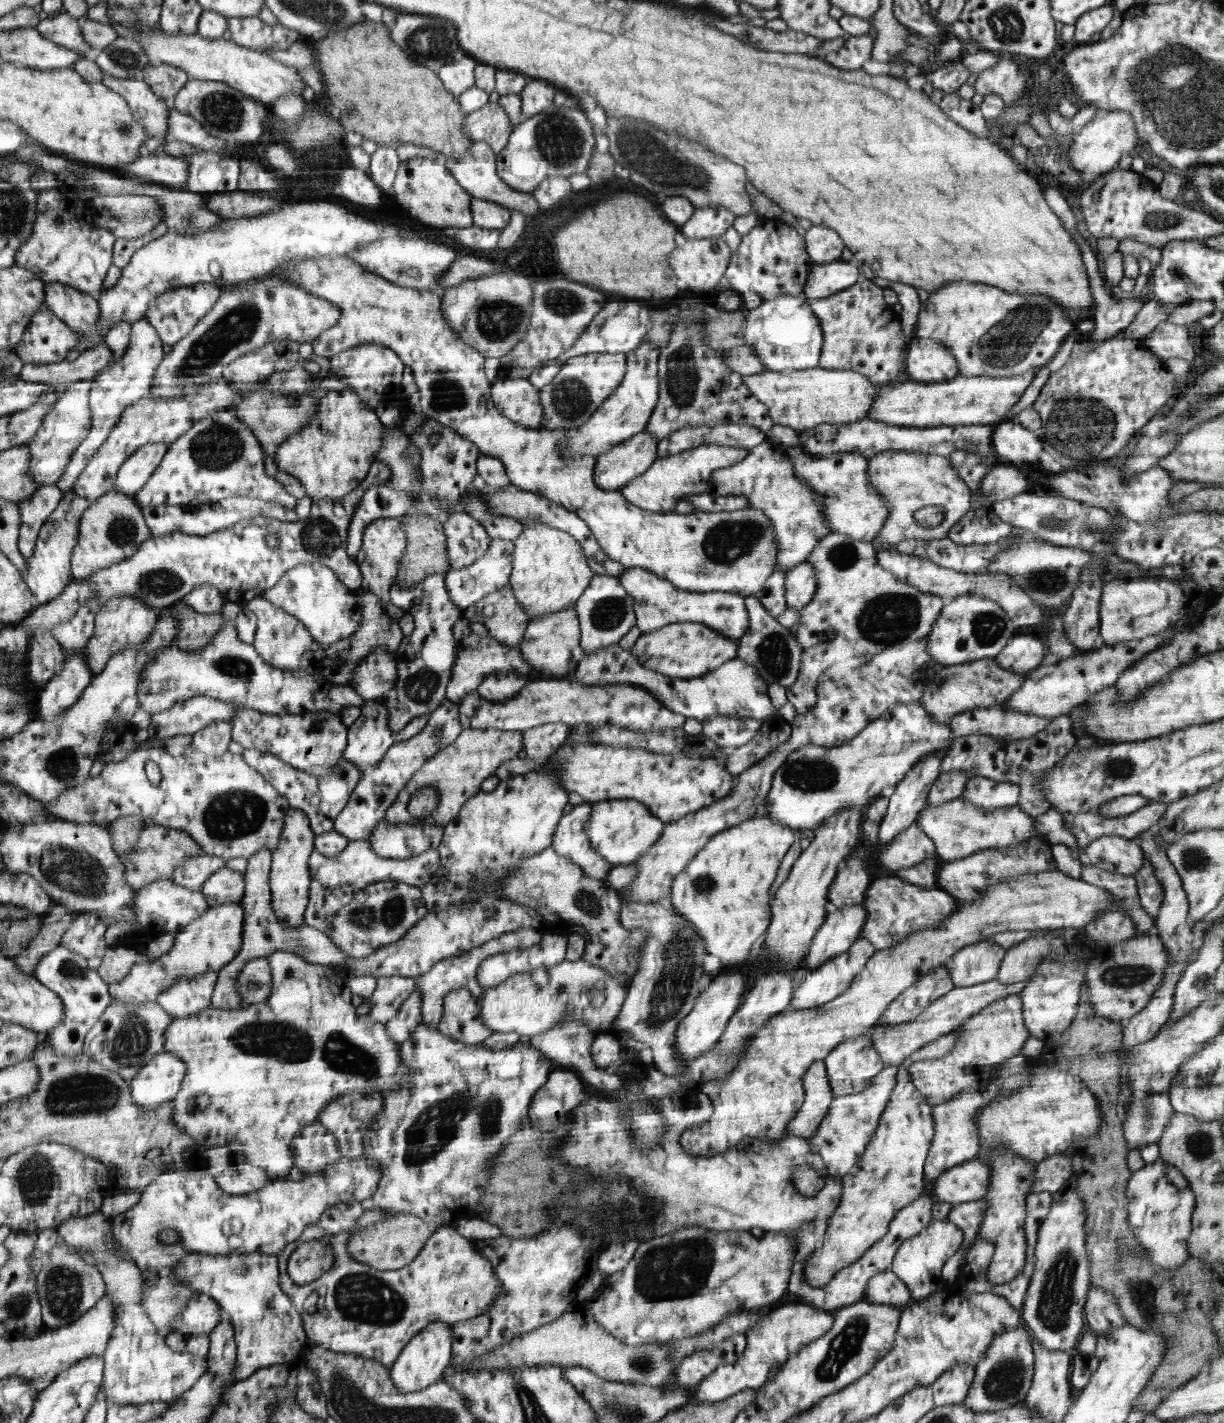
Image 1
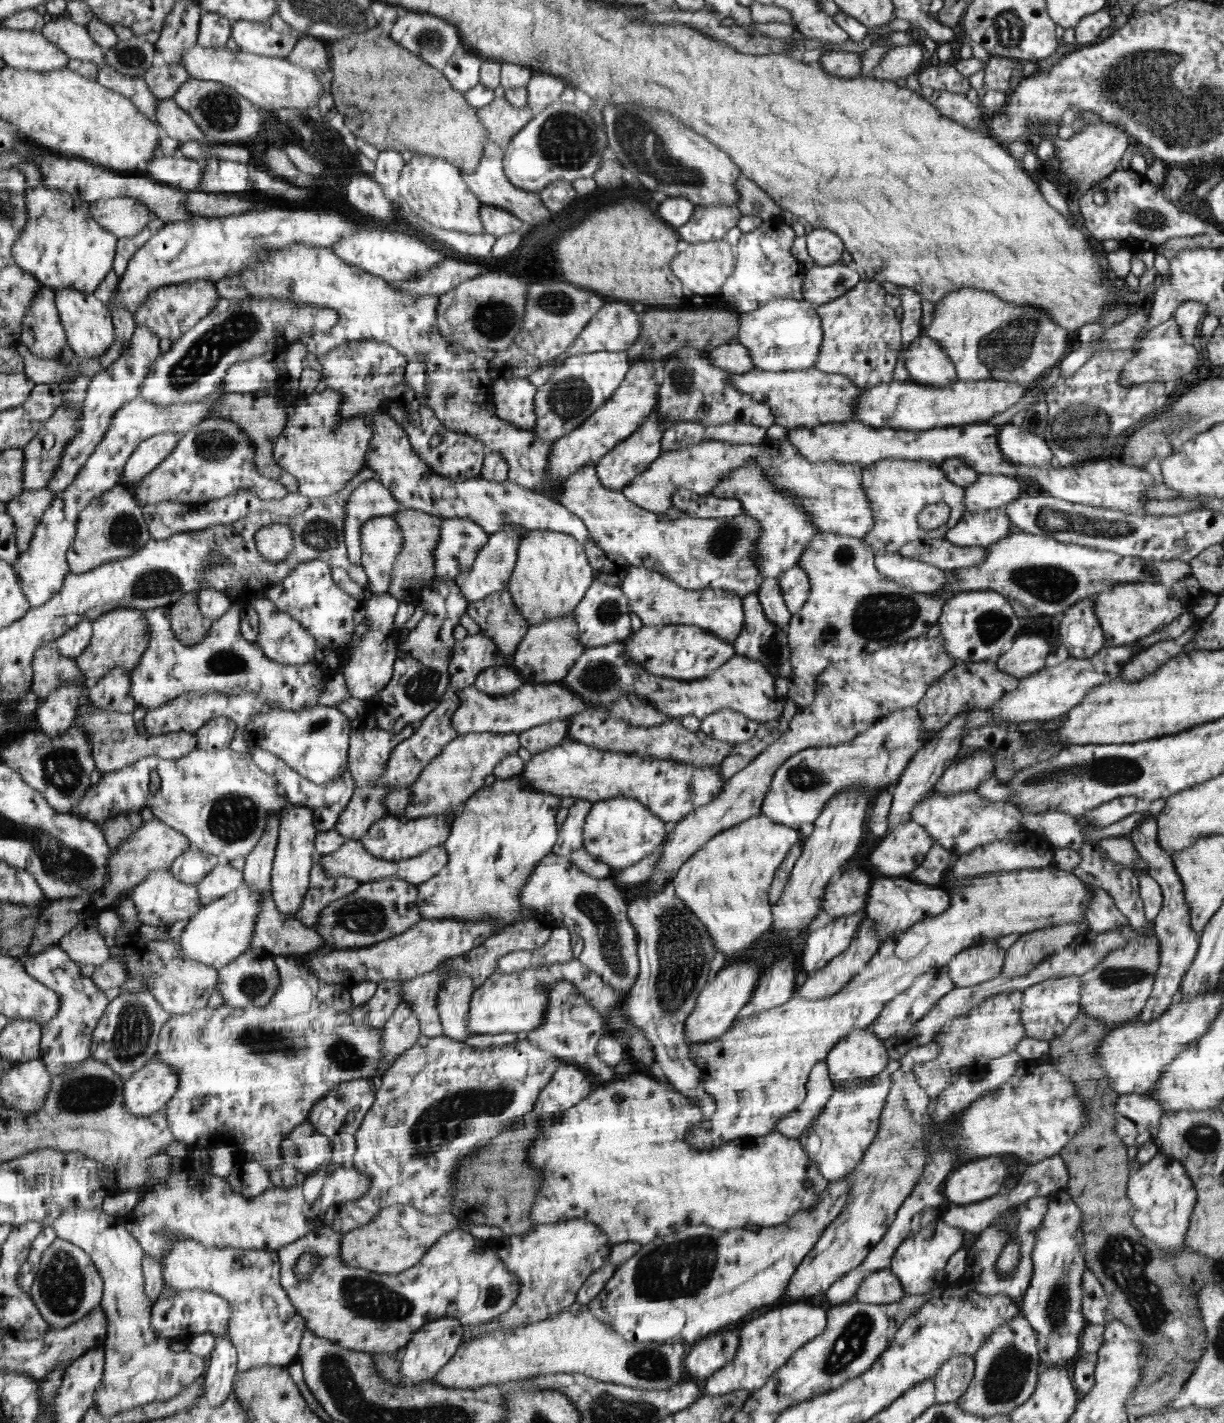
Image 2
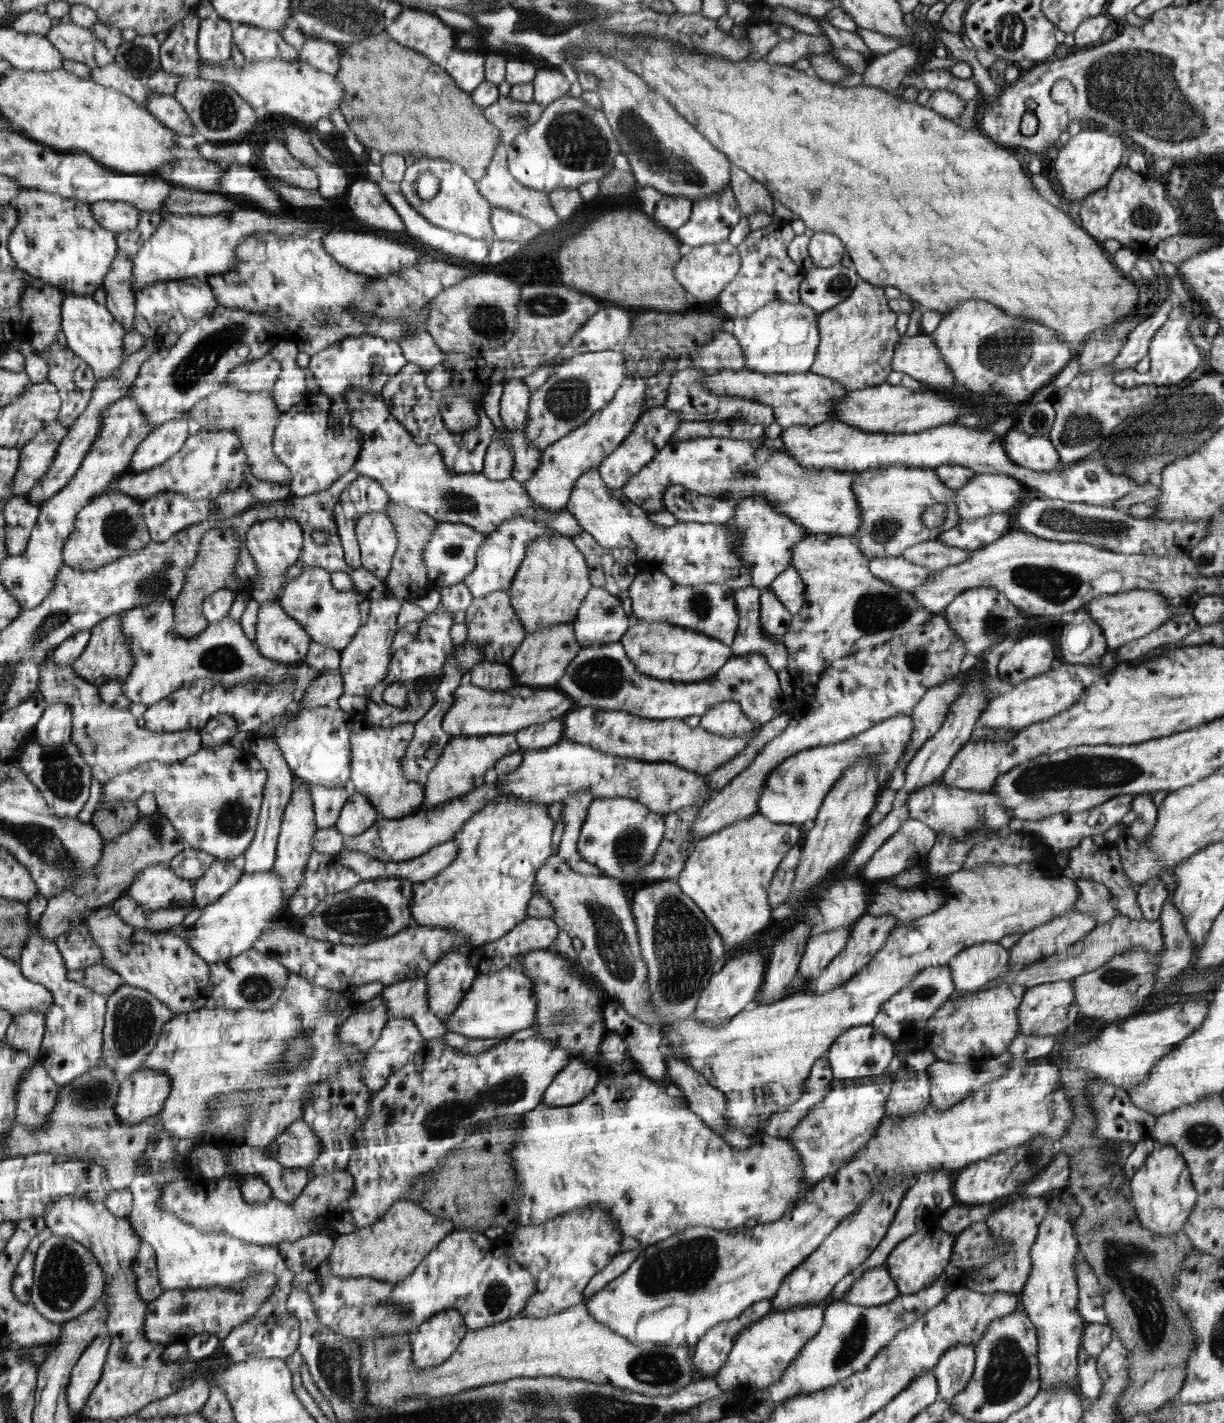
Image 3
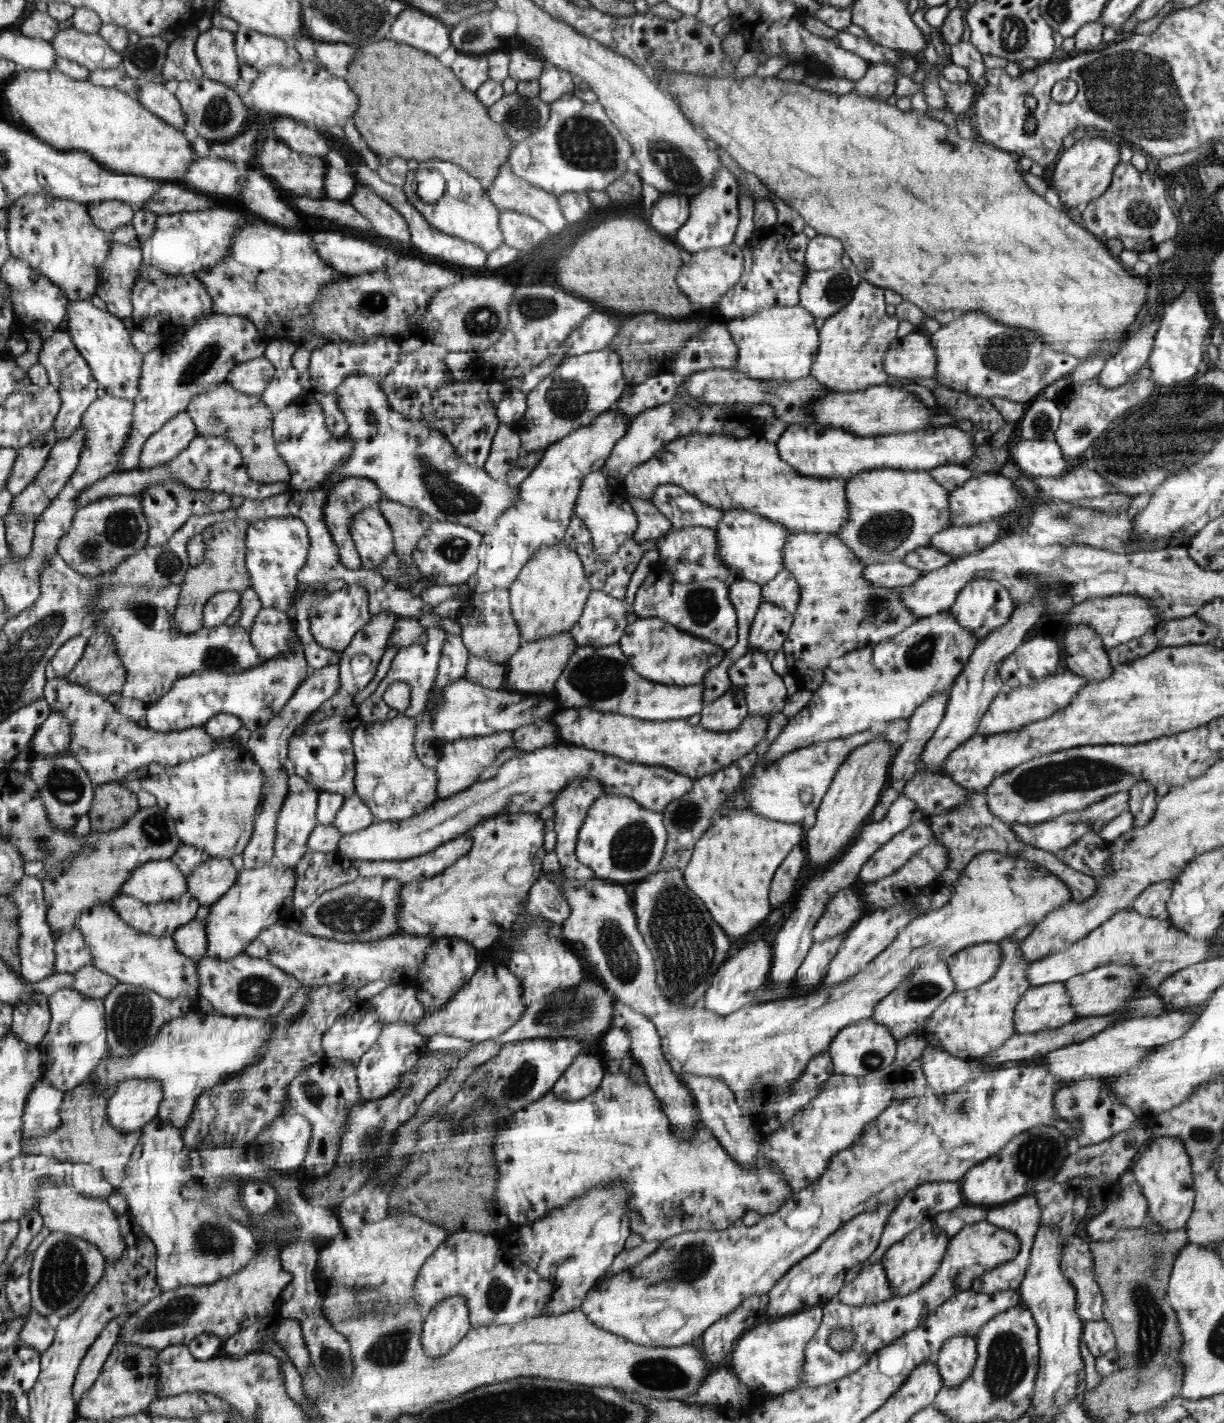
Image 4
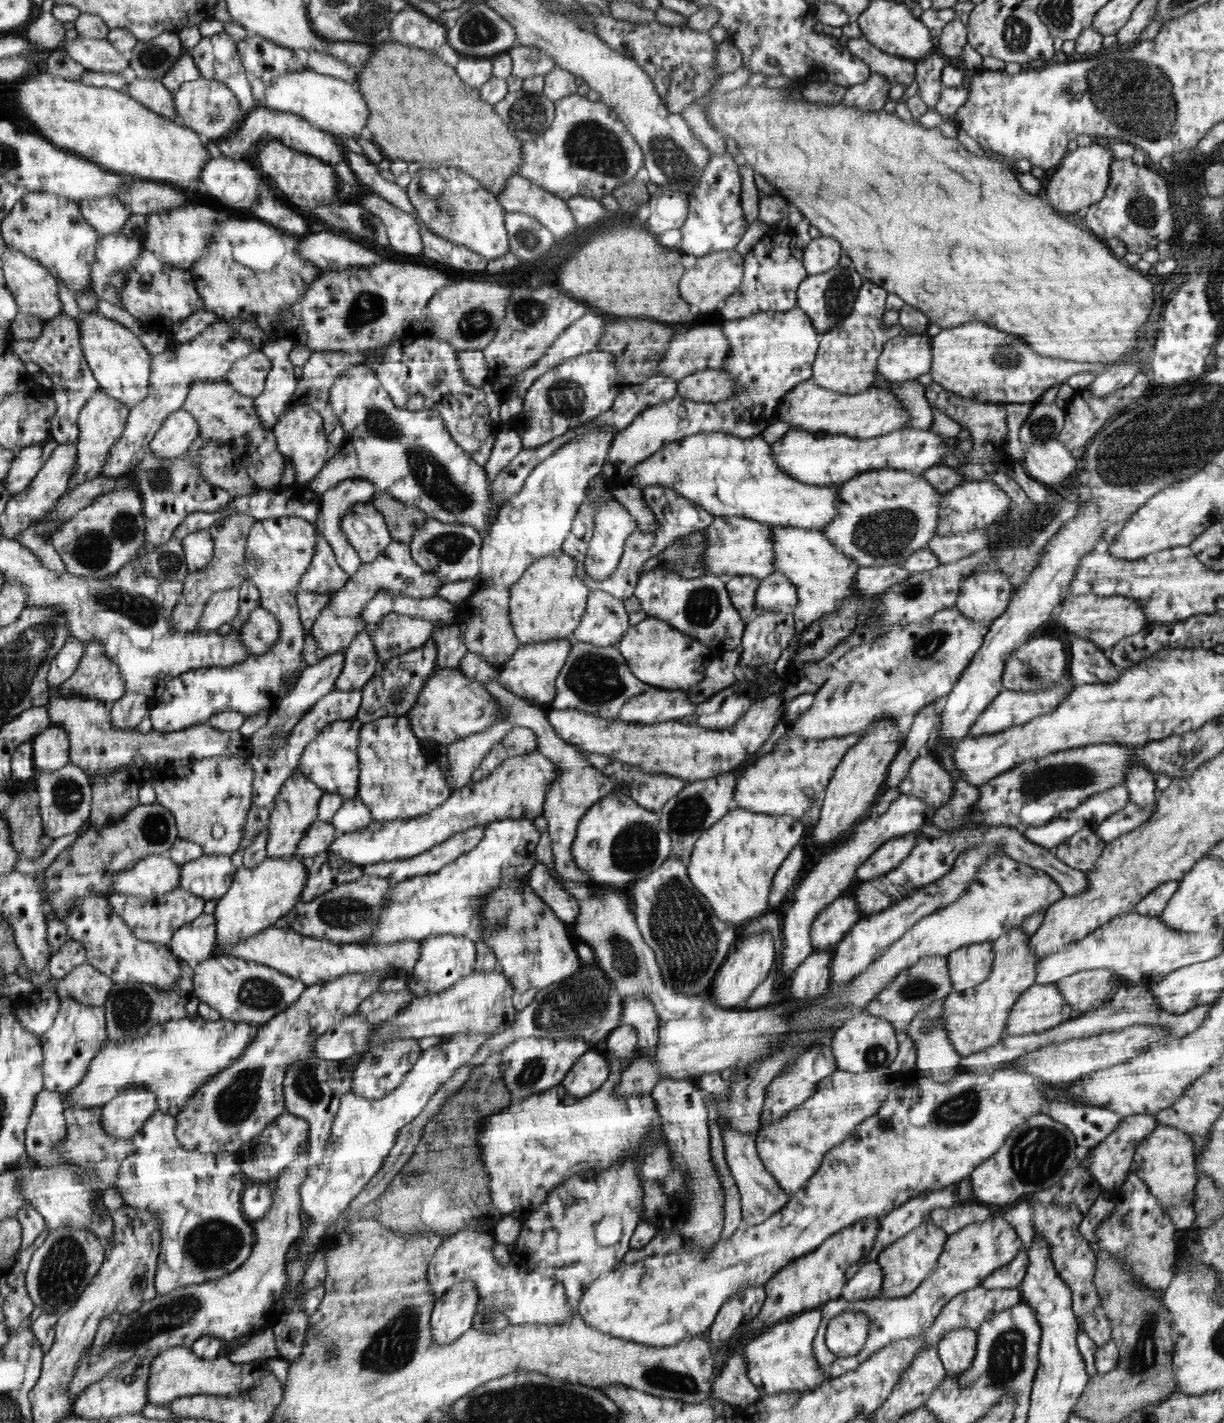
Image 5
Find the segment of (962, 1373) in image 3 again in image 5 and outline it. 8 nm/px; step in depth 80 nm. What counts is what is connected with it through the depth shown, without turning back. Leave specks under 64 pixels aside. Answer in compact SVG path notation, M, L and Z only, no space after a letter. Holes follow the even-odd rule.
M955 1328L943 1334L937 1351L947 1376L958 1376L972 1366L977 1353L977 1331Z

